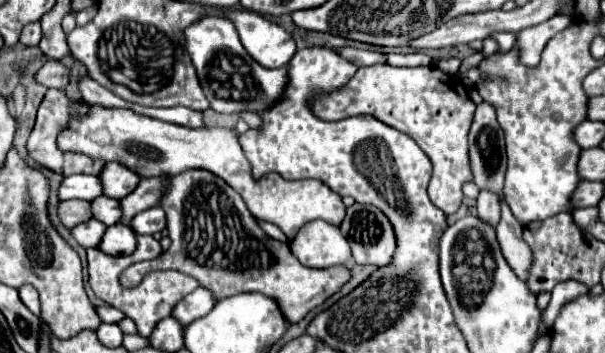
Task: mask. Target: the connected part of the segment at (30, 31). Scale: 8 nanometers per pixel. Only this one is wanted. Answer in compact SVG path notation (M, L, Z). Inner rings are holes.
M34 21L34 23L28 23L22 27L22 33L20 33L20 43L28 45L28 47L34 47L40 43L40 37L42 37L42 29L40 29L40 21Z

